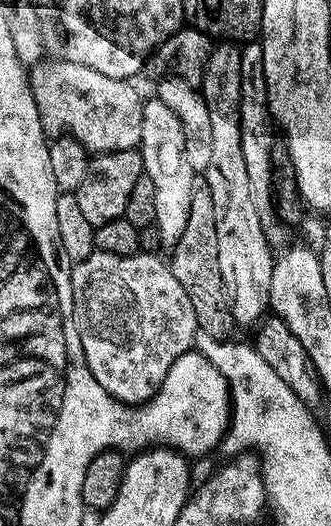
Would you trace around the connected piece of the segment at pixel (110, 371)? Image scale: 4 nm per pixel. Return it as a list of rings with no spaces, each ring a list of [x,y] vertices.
[[[95,249],[94,253],[88,255],[84,260],[73,263],[70,272],[72,292],[74,293],[74,318],[78,321],[78,335],[80,336],[80,344],[84,348],[84,356],[86,357],[88,368],[92,372],[92,376],[96,376],[100,388],[104,388],[113,398],[127,404],[148,402],[150,397],[157,392],[158,386],[162,383],[168,368],[174,362],[176,356],[180,356],[194,346],[194,338],[199,332],[196,312],[192,308],[192,300],[188,300],[188,292],[184,292],[184,284],[180,284],[180,280],[176,280],[176,276],[170,270],[169,265],[163,259],[161,262],[157,258],[158,256],[154,252],[113,254],[112,252]]]

